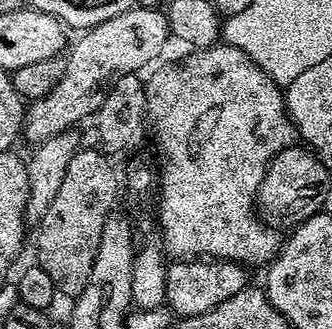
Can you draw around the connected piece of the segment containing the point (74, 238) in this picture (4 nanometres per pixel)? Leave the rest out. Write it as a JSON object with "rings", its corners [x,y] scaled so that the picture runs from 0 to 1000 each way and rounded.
{"rings":[[[286,447],[244,450],[208,495],[160,617],[148,620],[133,660],[111,672],[111,802],[136,824],[136,836],[148,836],[148,848],[160,848],[181,894],[235,897],[262,869],[274,851],[274,815],[304,739],[310,693],[340,653],[343,635],[334,632],[358,599],[358,538],[319,474],[331,477]]]}

